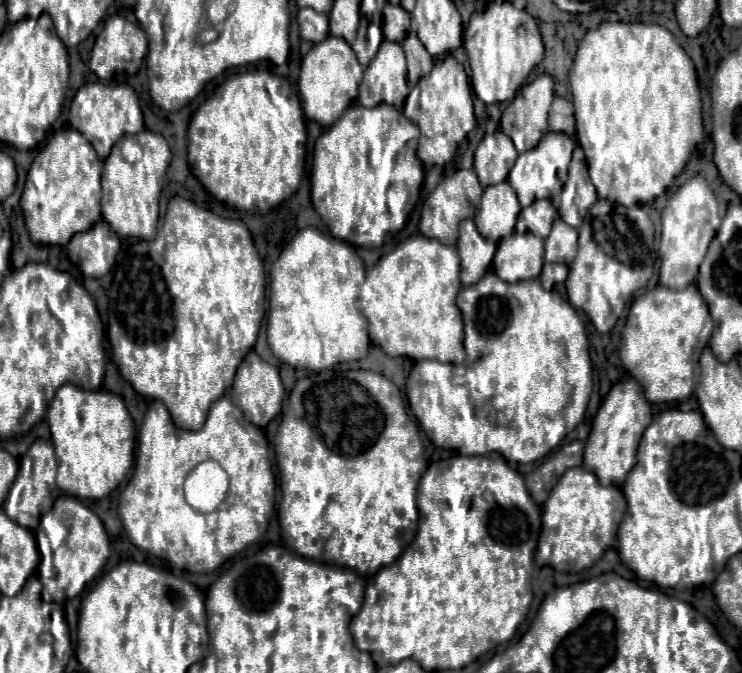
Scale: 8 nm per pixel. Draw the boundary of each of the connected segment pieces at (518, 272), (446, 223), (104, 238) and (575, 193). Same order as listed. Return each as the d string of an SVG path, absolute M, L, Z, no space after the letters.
M527 234L505 236L495 252L493 270L501 280L521 282L541 274L543 268L543 240Z
M459 170L459 172L451 174L449 178L445 178L443 182L439 182L437 188L423 202L421 224L419 224L421 234L427 238L435 238L447 246L455 246L459 222L465 218L471 218L475 214L481 194L483 194L483 186L479 184L479 178L475 176L473 170Z
M105 220L93 224L87 232L75 234L67 244L67 254L73 264L81 268L85 276L101 278L115 264L115 256L121 248L119 236L111 232Z
M579 146L573 152L573 160L569 166L569 178L563 186L561 198L563 200L561 200L559 212L561 212L563 220L571 226L579 226L579 222L583 220L583 216L587 214L591 204L597 200L595 186L591 184L589 174L587 174L583 150Z

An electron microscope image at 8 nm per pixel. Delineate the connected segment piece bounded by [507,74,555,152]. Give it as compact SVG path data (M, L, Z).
M549 74L537 76L533 82L525 84L519 94L525 100L525 124L517 126L513 124L513 130L507 132L511 136L517 152L527 152L537 146L537 142L547 134L547 114L555 96L553 80Z

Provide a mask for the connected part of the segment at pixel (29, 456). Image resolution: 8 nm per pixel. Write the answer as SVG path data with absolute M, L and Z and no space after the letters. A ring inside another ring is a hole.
M37 440L33 443L27 453L21 457L21 464L19 464L19 474L15 478L15 484L9 490L9 496L5 500L5 514L15 520L17 524L35 530L37 524L40 523L42 515L48 511L50 507L51 490L55 488L55 480L57 475L57 459L55 456L53 444L47 440Z

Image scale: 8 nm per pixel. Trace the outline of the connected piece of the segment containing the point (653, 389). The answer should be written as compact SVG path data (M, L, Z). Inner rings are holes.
M695 284L687 286L685 290L669 290L657 286L635 298L629 308L623 330L623 366L643 386L649 402L683 402L693 394L693 362L699 360L712 331L713 322L707 304Z

